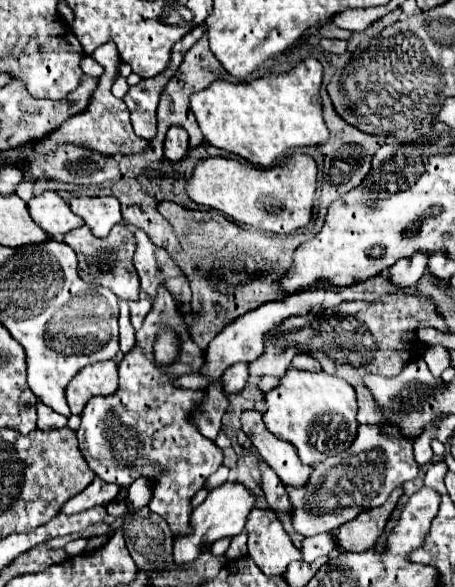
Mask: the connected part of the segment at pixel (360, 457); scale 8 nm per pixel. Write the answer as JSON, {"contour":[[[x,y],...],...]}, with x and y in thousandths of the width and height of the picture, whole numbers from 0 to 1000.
{"contour":[[[791,724],[782,748],[760,772],[743,772],[690,792],[690,806],[681,809],[681,819],[664,826],[664,833],[629,830],[629,840],[646,860],[646,867],[633,874],[646,905],[677,915],[743,901],[796,871],[840,860],[870,830],[910,816],[914,809],[919,789],[910,785],[901,751],[892,751],[866,731],[840,734],[835,724]]]}

